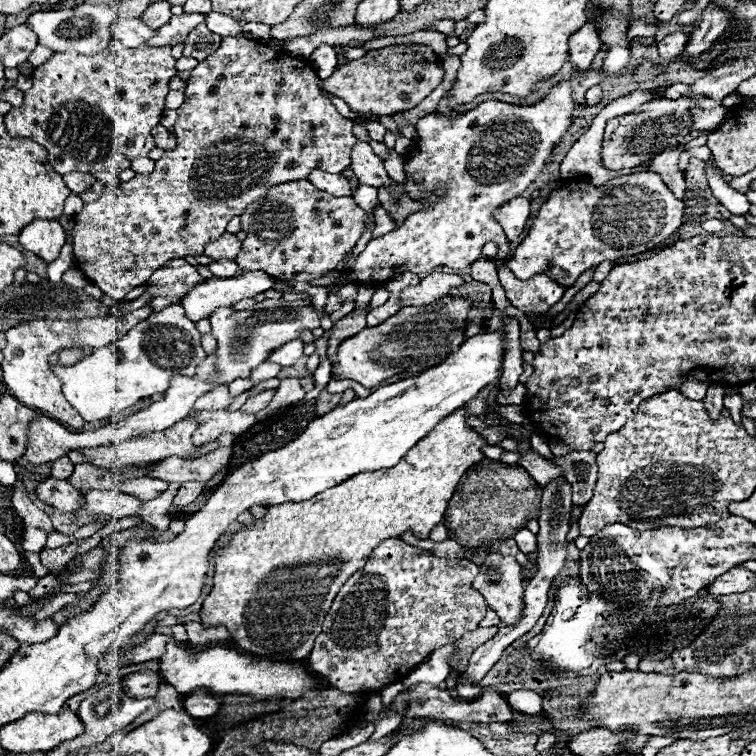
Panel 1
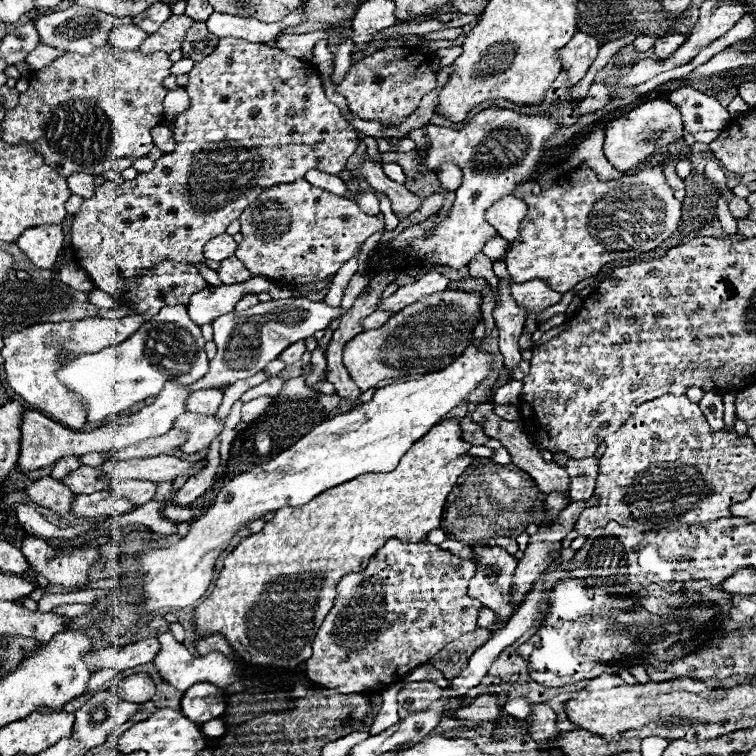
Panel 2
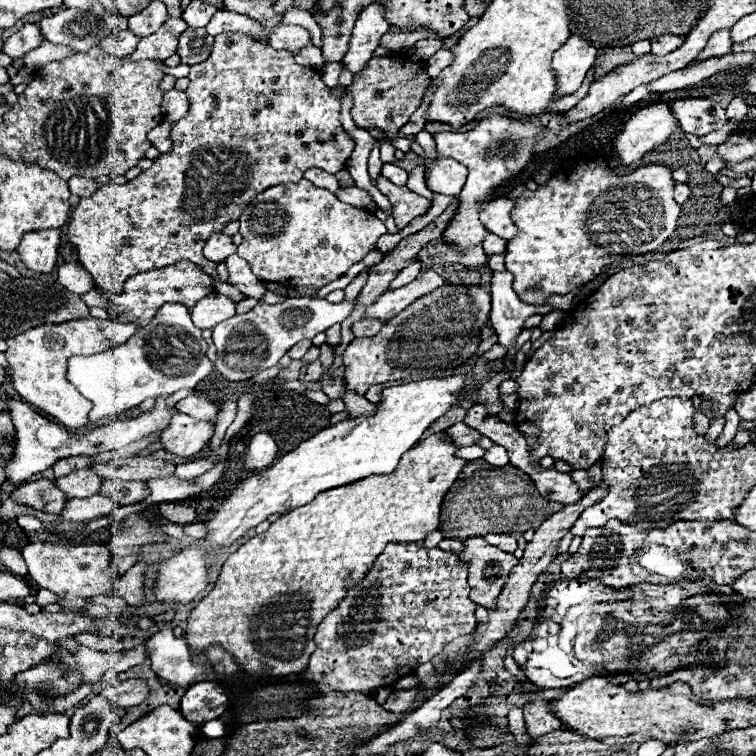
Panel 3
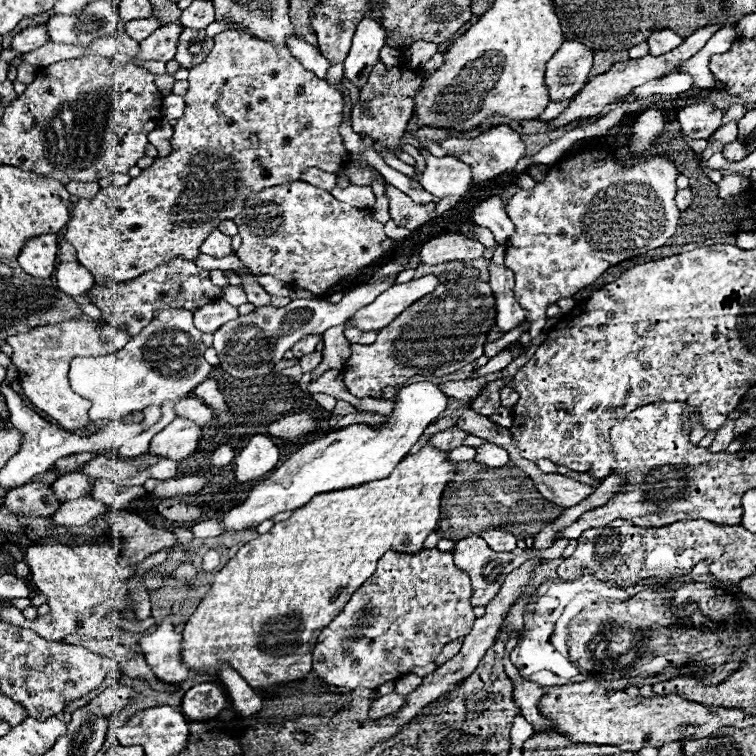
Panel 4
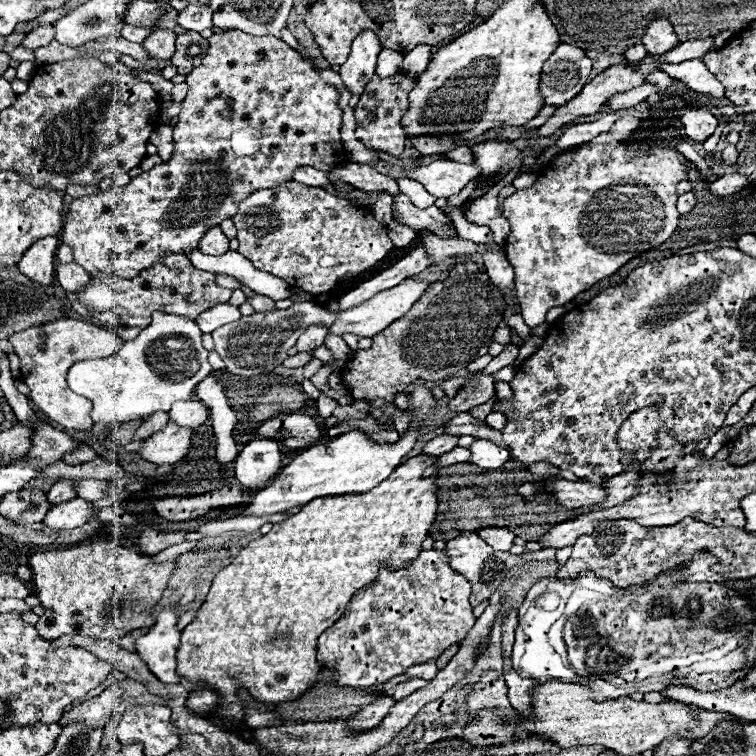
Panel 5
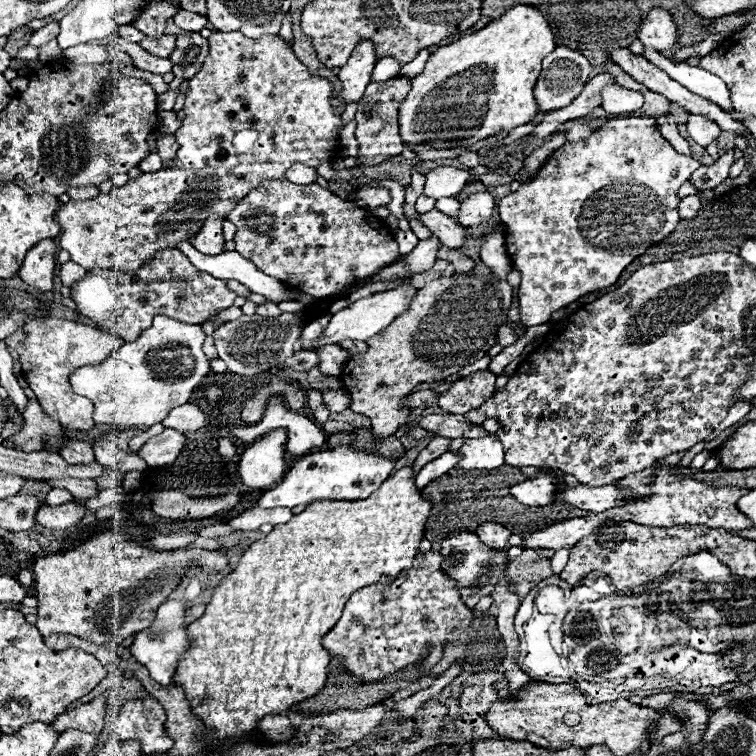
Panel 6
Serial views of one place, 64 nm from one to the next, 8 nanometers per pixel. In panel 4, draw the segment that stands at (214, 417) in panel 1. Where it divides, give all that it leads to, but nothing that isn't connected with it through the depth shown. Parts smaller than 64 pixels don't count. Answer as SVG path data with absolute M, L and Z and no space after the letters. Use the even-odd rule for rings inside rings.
M174 418L164 430L160 430L152 438L148 454L166 460L184 460L196 450L200 436L200 426L186 418Z

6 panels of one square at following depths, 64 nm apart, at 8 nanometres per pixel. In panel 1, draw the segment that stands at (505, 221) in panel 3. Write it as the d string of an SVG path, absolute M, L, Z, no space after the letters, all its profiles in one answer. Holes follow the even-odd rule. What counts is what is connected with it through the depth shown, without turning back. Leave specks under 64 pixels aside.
M518 196L516 200L502 204L492 218L504 228L508 240L516 240L522 234L528 216L530 216L530 200Z

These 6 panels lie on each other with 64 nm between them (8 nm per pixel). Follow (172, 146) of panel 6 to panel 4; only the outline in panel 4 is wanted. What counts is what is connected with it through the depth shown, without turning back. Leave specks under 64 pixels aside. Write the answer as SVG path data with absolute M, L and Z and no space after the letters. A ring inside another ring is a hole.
M160 122L160 126L148 134L148 142L158 148L158 156L168 156L168 152L172 152L170 138L172 138L172 126L168 122Z

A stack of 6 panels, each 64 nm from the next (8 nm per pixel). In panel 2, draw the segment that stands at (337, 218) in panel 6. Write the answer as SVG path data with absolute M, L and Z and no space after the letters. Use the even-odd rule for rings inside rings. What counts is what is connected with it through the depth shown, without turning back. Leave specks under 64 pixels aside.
M306 180L266 188L242 212L240 224L244 240L238 244L236 256L246 268L256 276L296 284L314 284L334 278L374 232L384 230L384 222L364 214L356 202L332 196L322 188L312 188Z

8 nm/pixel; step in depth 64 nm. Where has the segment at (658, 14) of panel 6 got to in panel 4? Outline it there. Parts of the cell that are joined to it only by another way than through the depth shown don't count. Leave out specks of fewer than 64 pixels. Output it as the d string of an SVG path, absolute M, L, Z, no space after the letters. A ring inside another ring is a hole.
M654 28L650 38L648 38L648 46L650 46L650 54L652 56L660 56L670 52L672 48L680 46L682 38L676 36L676 32L668 30L668 28Z

